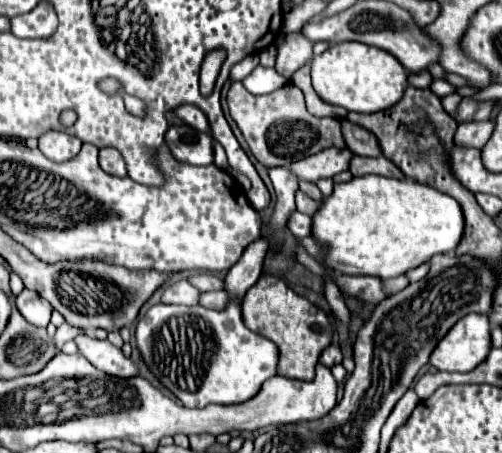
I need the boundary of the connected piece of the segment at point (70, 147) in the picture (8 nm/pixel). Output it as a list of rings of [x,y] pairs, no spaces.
[[[50,131],[50,133],[44,133],[40,137],[40,151],[56,161],[56,163],[64,163],[64,161],[70,161],[78,155],[80,147],[82,147],[82,141],[68,135],[68,133],[60,133],[60,131]]]

